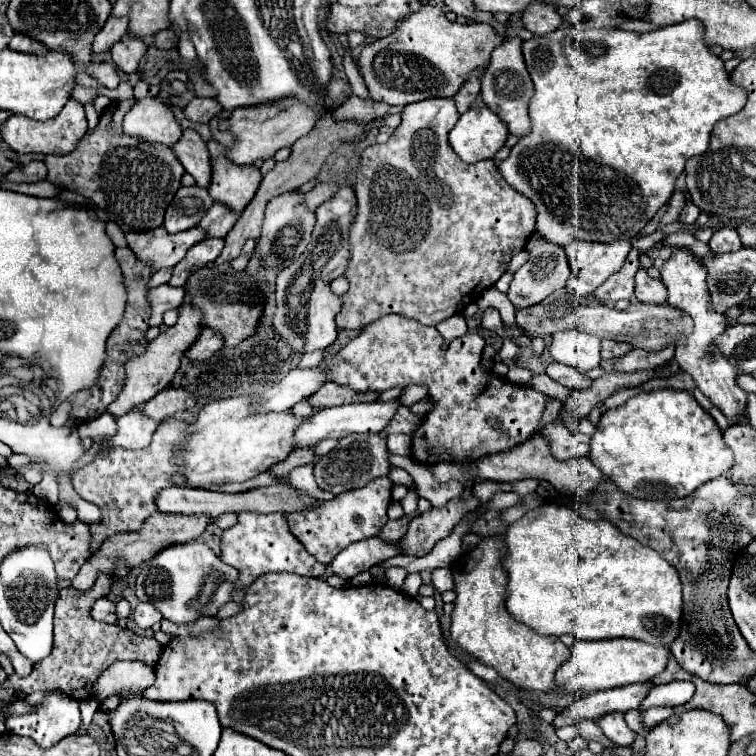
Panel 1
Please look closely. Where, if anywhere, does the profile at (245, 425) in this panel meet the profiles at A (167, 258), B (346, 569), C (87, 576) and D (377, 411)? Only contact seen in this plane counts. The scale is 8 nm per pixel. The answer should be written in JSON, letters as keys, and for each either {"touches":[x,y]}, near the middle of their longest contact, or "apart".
{"A":"apart","B":"apart","C":{"touches":[125,531]},"D":{"touches":[293,432]}}

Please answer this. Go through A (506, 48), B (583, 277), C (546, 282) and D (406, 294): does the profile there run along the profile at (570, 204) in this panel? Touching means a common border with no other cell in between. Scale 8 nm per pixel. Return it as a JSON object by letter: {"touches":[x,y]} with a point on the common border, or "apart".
{"A":{"touches":[528,101]},"B":{"touches":[596,242]},"C":{"touches":[554,243]},"D":{"touches":[519,193]}}

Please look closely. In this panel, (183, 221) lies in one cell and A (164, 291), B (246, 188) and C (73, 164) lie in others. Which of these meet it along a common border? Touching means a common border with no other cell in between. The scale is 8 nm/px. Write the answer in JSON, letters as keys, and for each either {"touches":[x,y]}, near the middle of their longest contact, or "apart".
{"A":"apart","B":{"touches":[210,195]},"C":{"touches":[169,204]}}

